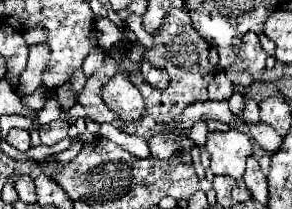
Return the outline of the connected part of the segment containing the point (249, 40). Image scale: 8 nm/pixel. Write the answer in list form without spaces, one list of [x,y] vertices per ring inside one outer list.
[[[247,33],[242,39],[235,63],[225,71],[225,75],[235,85],[251,85],[261,81],[266,68],[267,54],[259,45],[259,37],[255,33]]]

